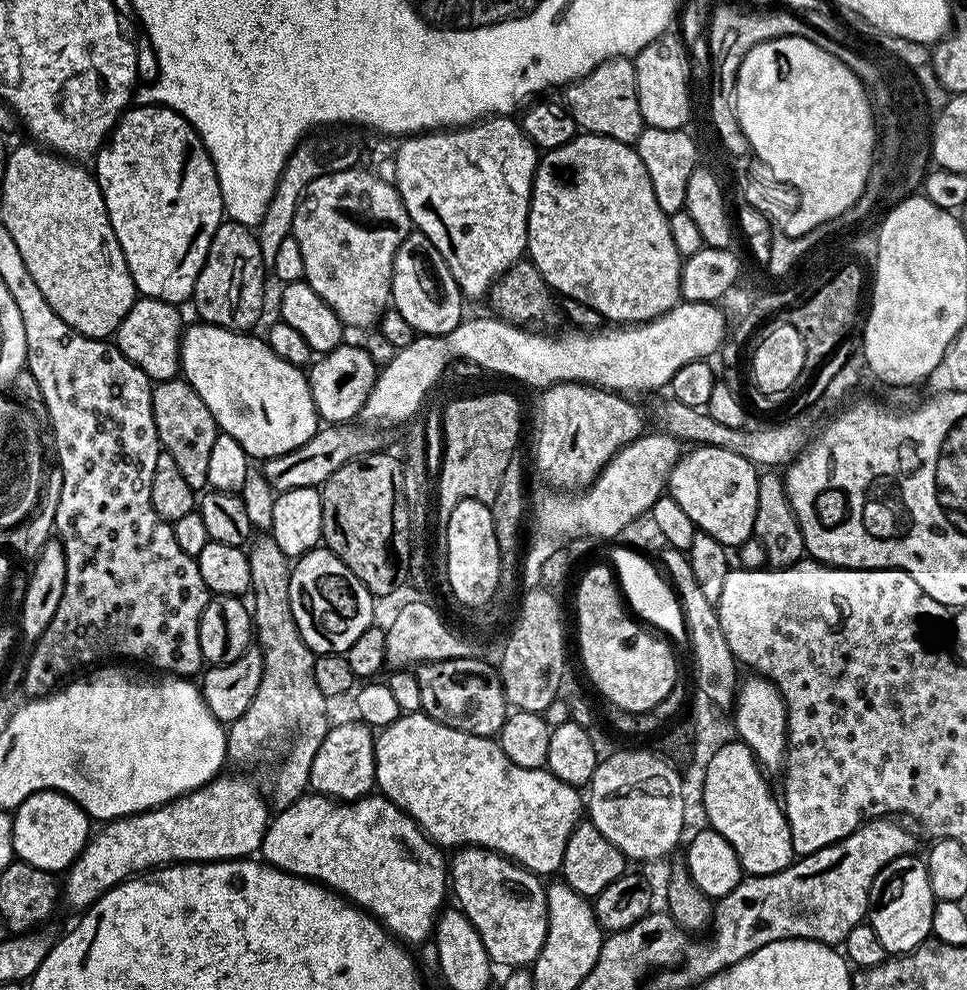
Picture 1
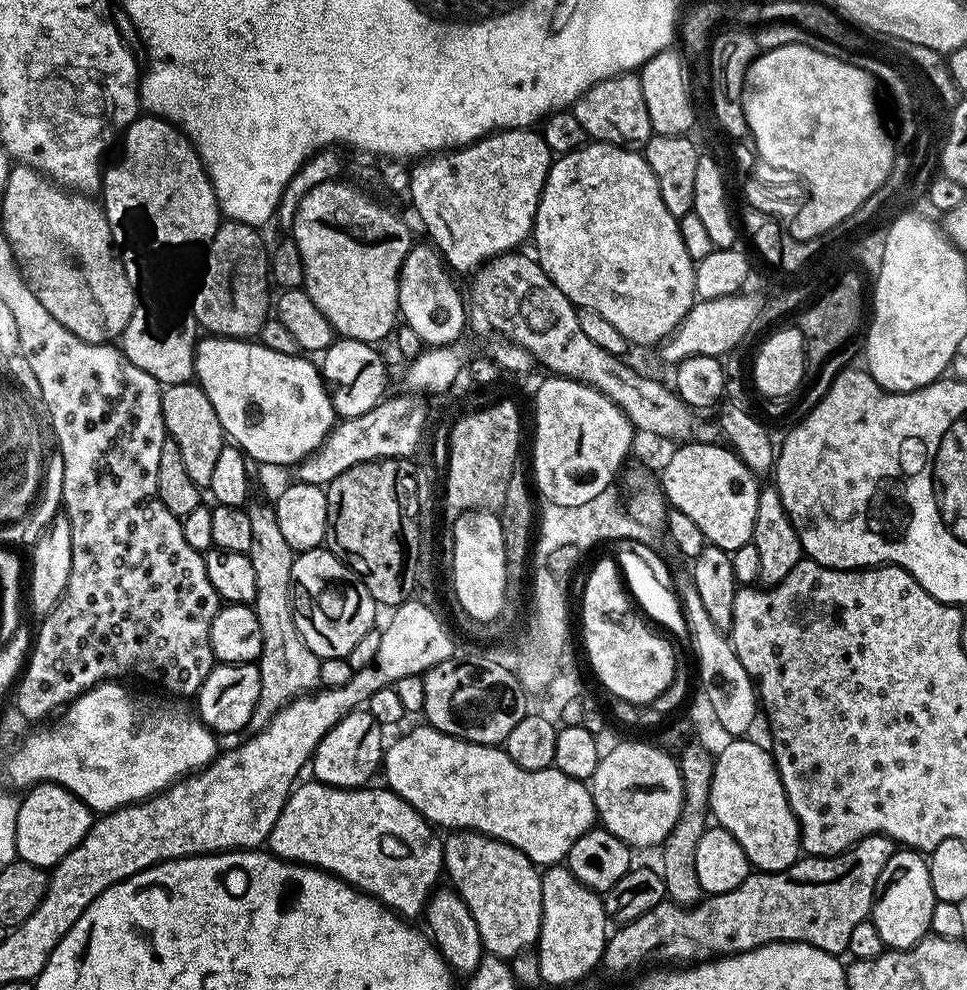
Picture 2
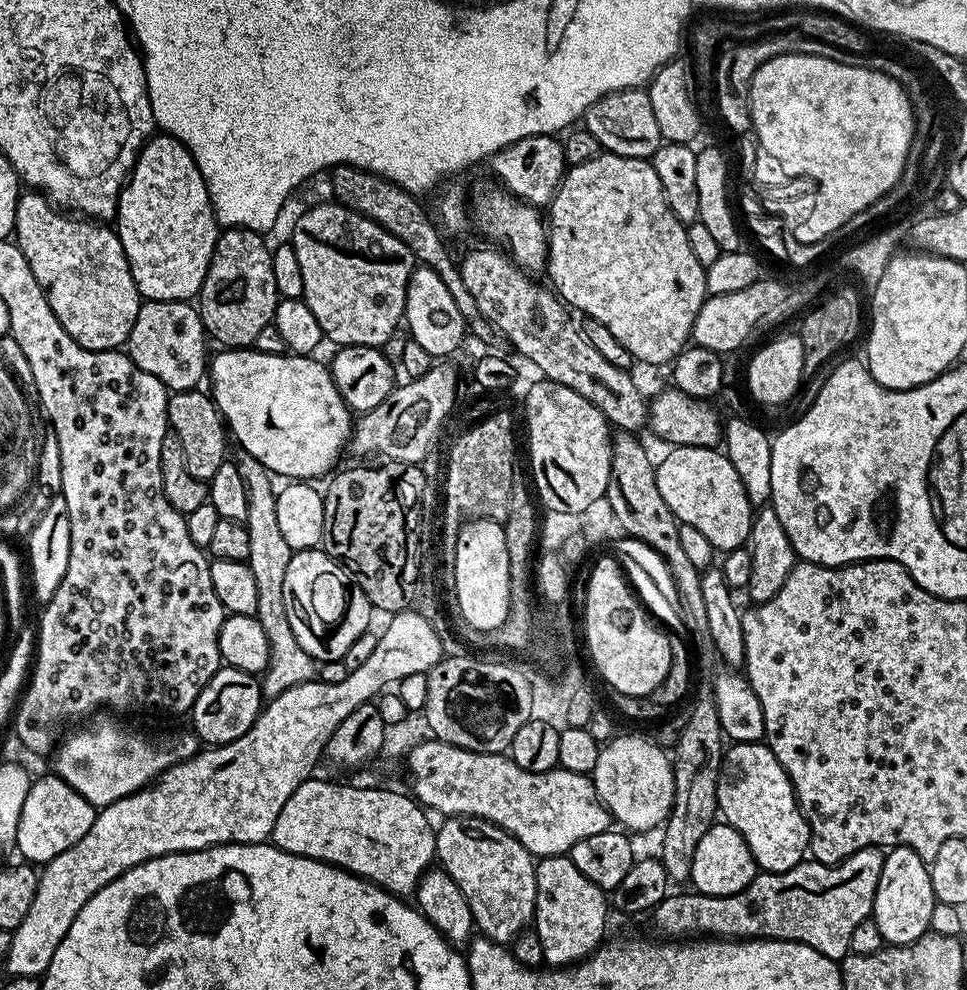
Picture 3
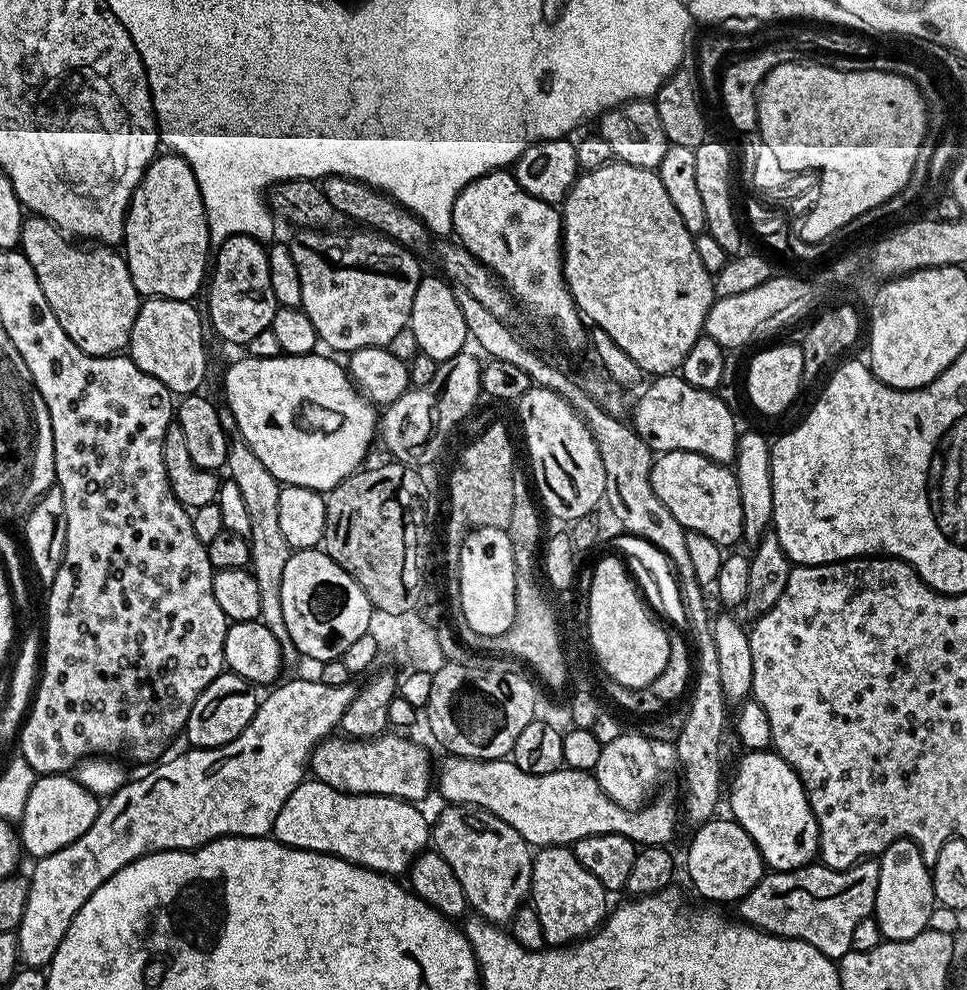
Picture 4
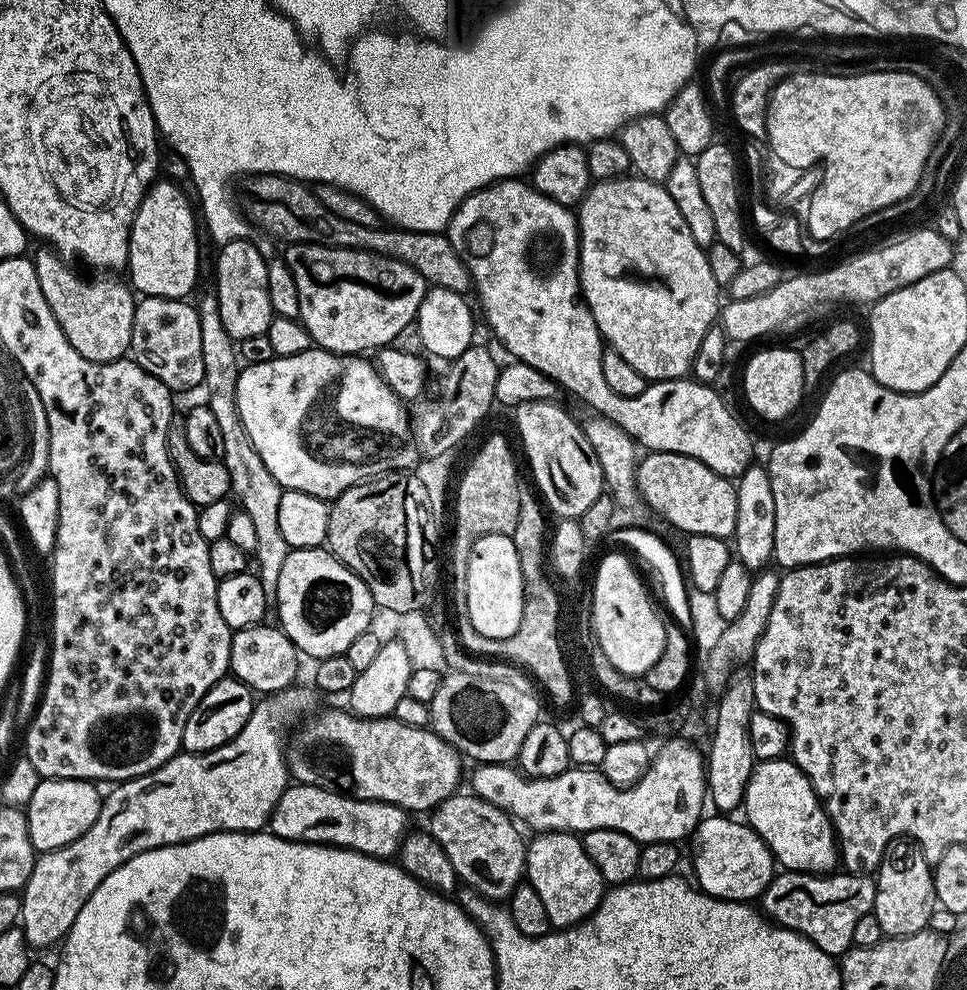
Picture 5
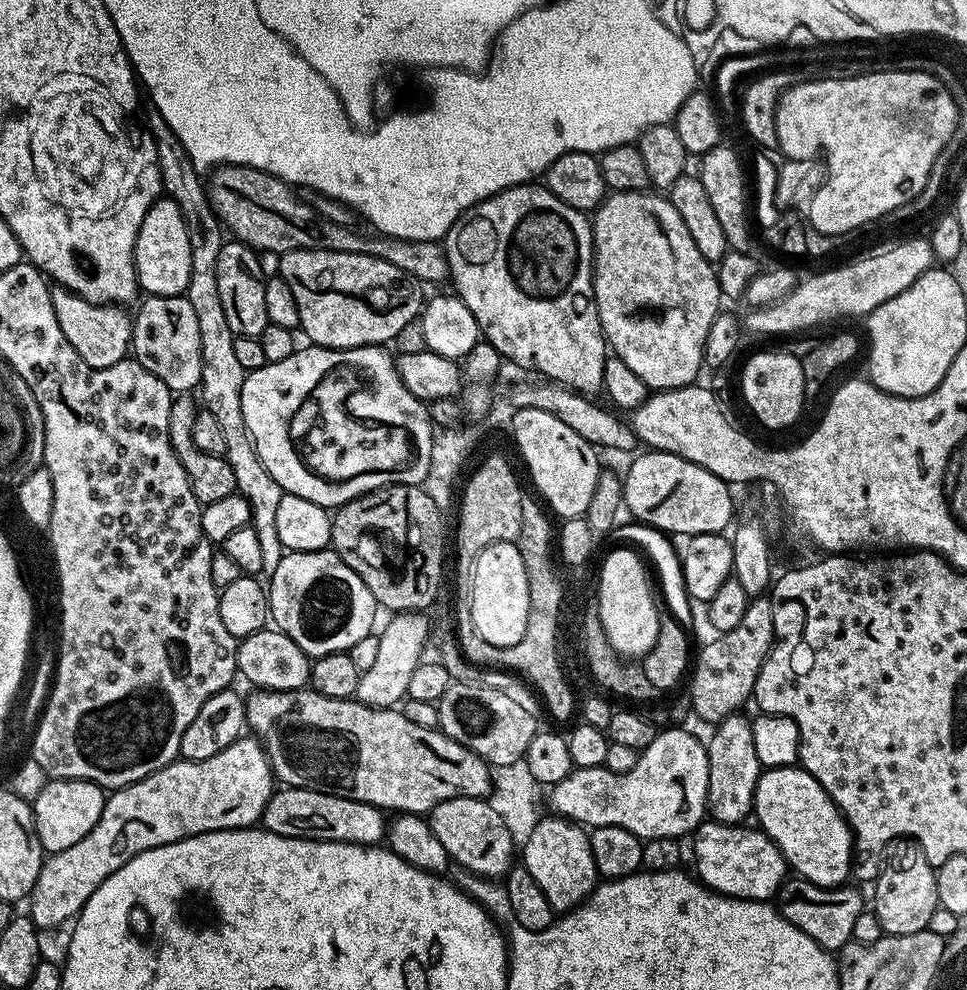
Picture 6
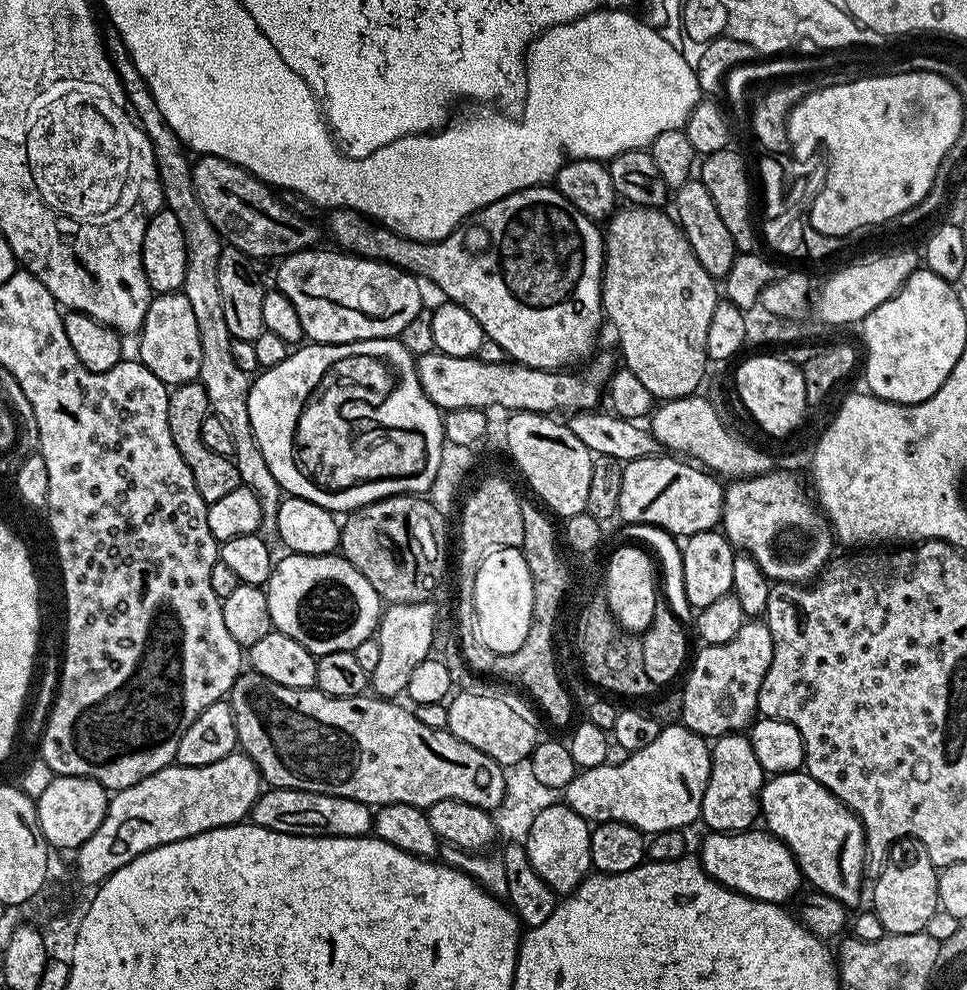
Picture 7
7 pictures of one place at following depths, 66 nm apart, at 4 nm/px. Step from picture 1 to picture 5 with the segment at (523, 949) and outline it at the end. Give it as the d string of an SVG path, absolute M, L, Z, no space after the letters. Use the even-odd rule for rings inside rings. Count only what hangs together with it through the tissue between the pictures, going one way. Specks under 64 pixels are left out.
M453 794L431 809L427 831L446 850L461 885L497 902L507 901L525 879L525 837L520 837L517 821L505 809L486 802L481 796Z

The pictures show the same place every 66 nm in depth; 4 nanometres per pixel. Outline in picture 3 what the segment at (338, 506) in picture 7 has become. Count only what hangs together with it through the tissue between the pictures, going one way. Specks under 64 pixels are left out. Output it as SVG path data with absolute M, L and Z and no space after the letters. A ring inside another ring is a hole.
M251 347L229 348L220 350L213 360L211 357L210 380L211 376L210 395L216 401L216 409L223 416L235 443L237 440L239 447L258 458L269 472L277 477L288 476L284 478L292 482L312 482L315 476L327 477L337 467L336 459L349 447L354 416L347 402L338 394L331 371L325 365L323 368L316 358L262 354Z

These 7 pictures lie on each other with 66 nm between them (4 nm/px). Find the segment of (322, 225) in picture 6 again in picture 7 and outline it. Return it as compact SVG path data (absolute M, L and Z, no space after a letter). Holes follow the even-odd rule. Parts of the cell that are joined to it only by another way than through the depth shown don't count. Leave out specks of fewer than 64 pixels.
M197 155L192 166L192 185L206 218L210 218L214 230L218 230L229 248L242 250L253 258L283 258L321 243L320 232L311 219L288 210L269 185L226 158Z

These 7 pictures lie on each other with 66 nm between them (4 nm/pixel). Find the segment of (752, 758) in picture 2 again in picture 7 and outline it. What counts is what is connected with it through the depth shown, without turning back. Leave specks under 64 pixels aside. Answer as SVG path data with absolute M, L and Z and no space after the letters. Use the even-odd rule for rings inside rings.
M807 771L782 772L765 779L760 810L762 820L768 823L767 831L792 851L801 877L807 883L809 880L815 891L834 898L849 910L861 907L860 895L866 892L864 828L837 796Z

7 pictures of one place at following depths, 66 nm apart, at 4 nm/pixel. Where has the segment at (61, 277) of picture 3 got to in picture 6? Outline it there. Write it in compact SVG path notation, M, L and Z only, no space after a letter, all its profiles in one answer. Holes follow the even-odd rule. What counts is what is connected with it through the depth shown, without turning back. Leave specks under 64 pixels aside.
M59 286L52 288L52 305L58 318L58 326L62 326L62 334L66 334L66 342L78 350L78 358L91 368L114 366L129 355L132 347L132 321L123 307L115 304L95 304L82 298L76 292Z

